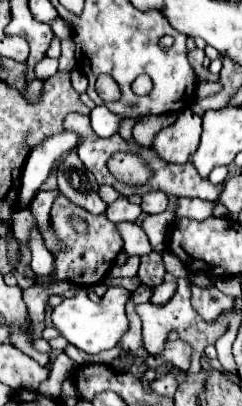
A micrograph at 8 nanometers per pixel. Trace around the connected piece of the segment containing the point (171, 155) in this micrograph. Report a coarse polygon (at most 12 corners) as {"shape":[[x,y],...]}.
{"shape":[[187,108],[155,136],[163,160],[183,164],[195,154],[201,118]]}

